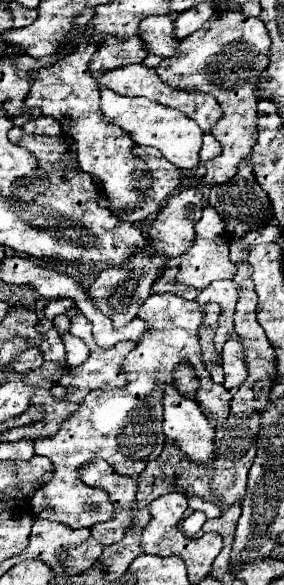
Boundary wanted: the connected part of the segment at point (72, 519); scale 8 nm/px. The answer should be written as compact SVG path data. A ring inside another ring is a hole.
M154 293L144 301L140 309L140 319L148 323L148 331L146 337L142 337L140 341L146 339L152 343L152 357L138 357L136 345L136 349L130 351L122 363L122 373L126 373L124 387L88 393L78 405L78 409L68 415L68 419L60 425L58 433L34 441L36 455L48 457L56 467L54 479L40 491L36 491L30 501L32 513L36 517L48 521L62 521L72 529L82 529L92 527L98 521L106 521L114 515L113 505L105 491L80 485L76 477L78 467L88 463L90 459L102 457L116 469L116 473L124 477L136 477L144 471L148 461L154 461L162 453L162 447L166 443L166 437L162 435L162 397L164 387L174 385L174 369L180 363L188 363L194 369L194 375L198 379L196 403L202 407L204 417L212 425L222 425L228 419L232 393L222 385L212 383L208 371L202 365L200 343L196 335L202 317L204 313L200 309L200 303L188 301L172 293Z

